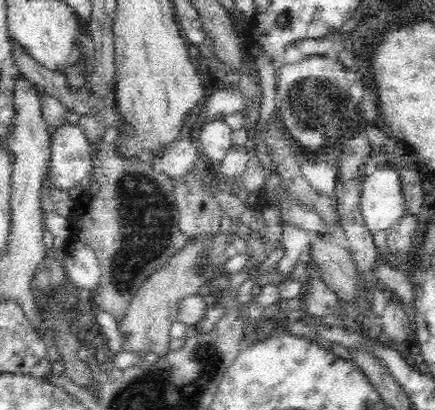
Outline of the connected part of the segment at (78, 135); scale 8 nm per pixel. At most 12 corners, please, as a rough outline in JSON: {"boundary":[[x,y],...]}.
{"boundary":[[70,124],[52,138],[50,182],[72,192],[90,176],[90,144]]}

